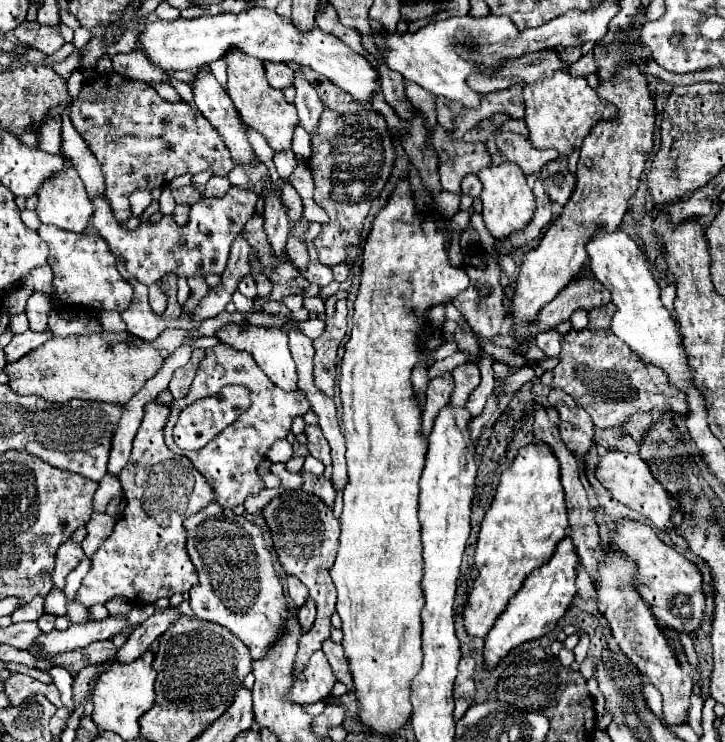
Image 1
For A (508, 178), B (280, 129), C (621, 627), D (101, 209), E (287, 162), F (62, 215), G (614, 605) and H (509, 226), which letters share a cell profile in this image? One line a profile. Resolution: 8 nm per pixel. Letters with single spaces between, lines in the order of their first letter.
A H
B
C G
D
E
F

